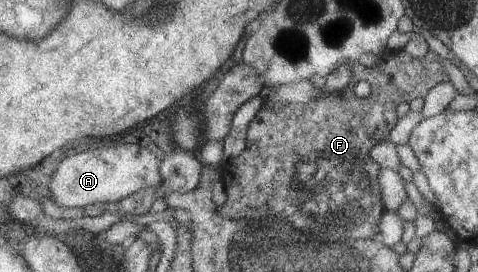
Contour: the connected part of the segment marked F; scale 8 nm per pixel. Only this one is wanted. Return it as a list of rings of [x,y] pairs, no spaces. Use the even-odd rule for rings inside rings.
[[[398,50],[397,53],[388,53],[385,51],[387,61],[383,61],[383,71],[379,67],[375,66],[371,69],[363,67],[358,62],[352,62],[350,69],[353,73],[349,83],[346,87],[341,89],[340,95],[332,100],[314,100],[306,104],[300,103],[287,103],[283,107],[275,107],[269,109],[269,107],[260,107],[256,115],[251,119],[246,129],[245,148],[242,152],[232,161],[227,162],[220,168],[221,177],[220,181],[224,187],[226,193],[226,200],[222,207],[218,210],[224,218],[232,220],[267,220],[268,218],[277,218],[283,220],[286,224],[291,226],[294,230],[301,232],[302,234],[312,235],[313,241],[319,240],[320,242],[339,242],[343,240],[371,240],[373,235],[378,233],[378,223],[380,217],[385,213],[384,205],[382,204],[382,197],[380,193],[380,185],[378,184],[378,173],[381,169],[378,163],[375,163],[369,155],[369,150],[375,147],[379,142],[384,142],[390,131],[393,129],[395,122],[398,120],[395,116],[395,107],[399,103],[406,103],[415,99],[415,97],[425,97],[425,94],[435,84],[441,82],[447,82],[447,74],[441,66],[441,60],[436,53],[431,50],[423,55],[422,58],[416,58],[405,51]],[[365,80],[370,85],[370,94],[367,97],[359,98],[353,92],[358,81]]]

